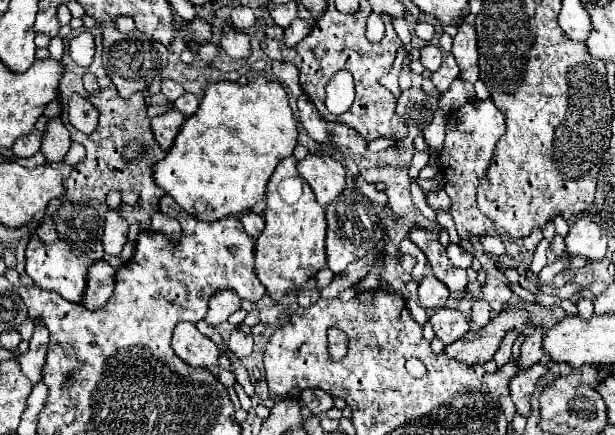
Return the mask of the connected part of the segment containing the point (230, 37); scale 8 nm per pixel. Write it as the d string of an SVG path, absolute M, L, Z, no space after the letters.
M225 27L223 29L223 33L221 33L221 47L233 59L247 59L251 55L249 35L247 33L237 33L233 27Z

